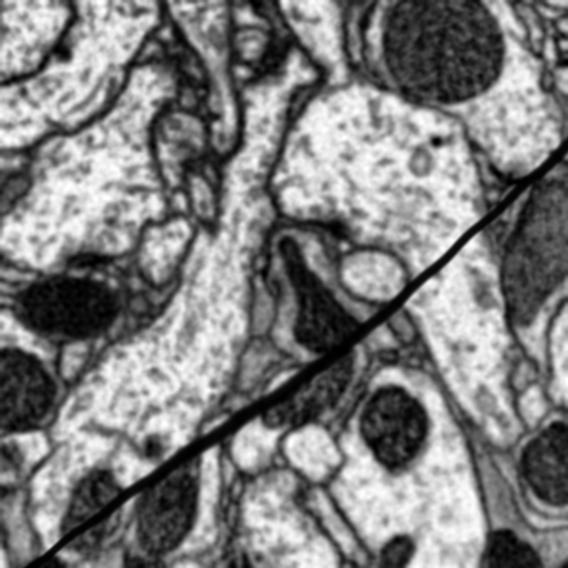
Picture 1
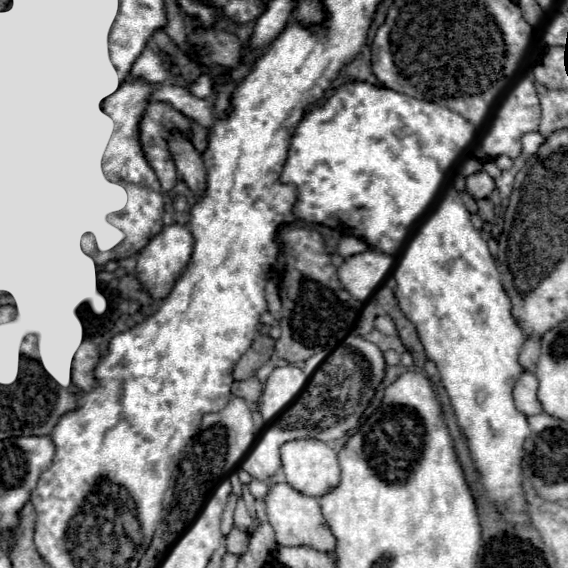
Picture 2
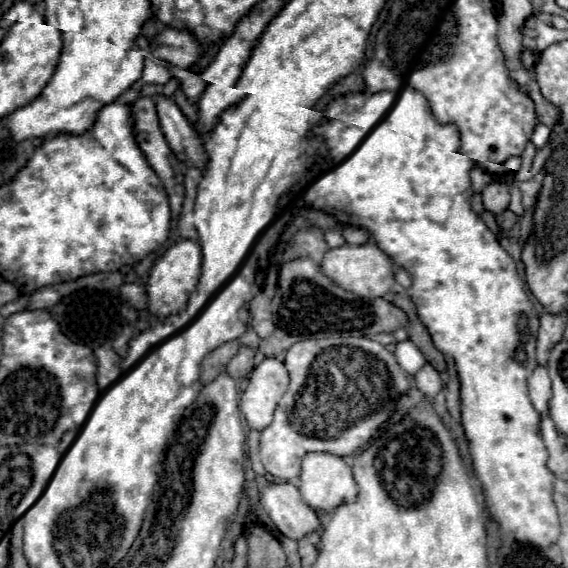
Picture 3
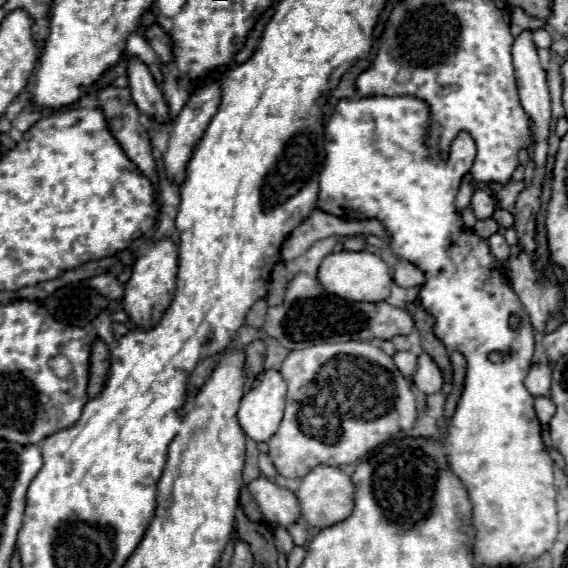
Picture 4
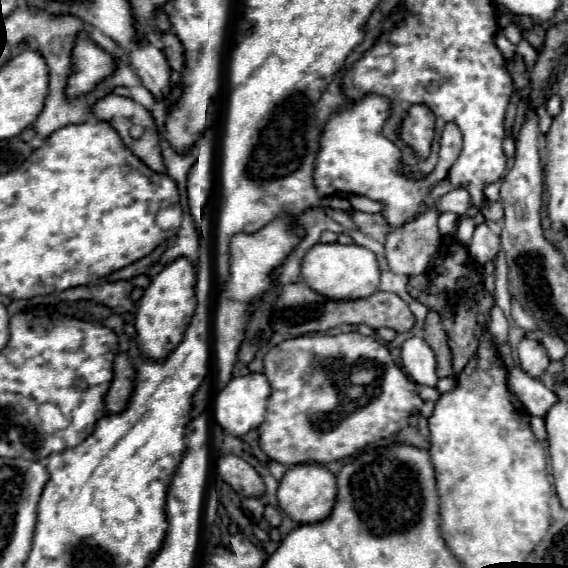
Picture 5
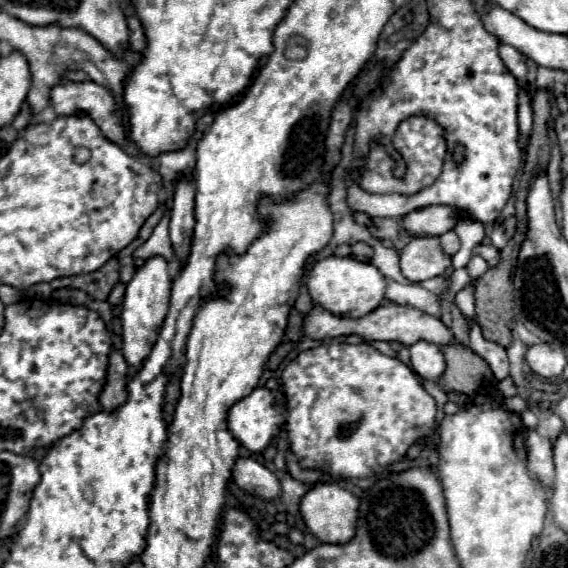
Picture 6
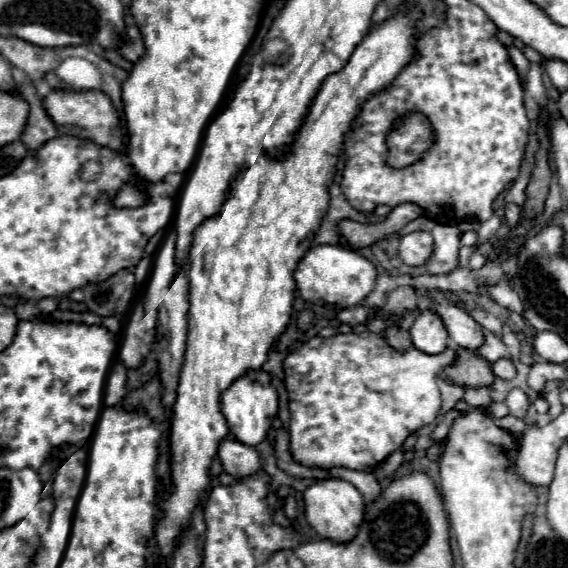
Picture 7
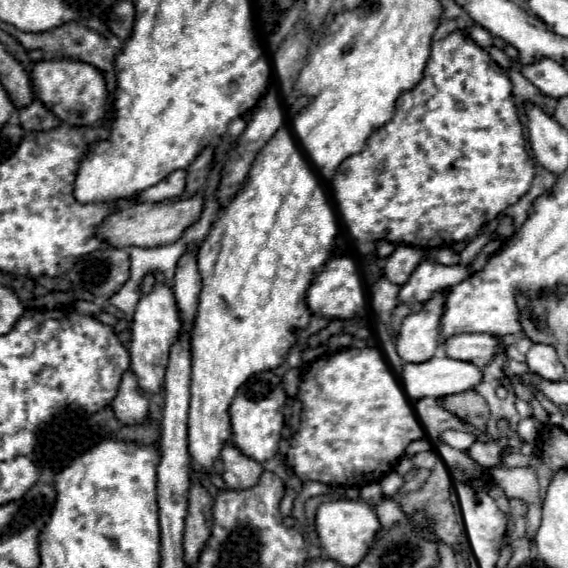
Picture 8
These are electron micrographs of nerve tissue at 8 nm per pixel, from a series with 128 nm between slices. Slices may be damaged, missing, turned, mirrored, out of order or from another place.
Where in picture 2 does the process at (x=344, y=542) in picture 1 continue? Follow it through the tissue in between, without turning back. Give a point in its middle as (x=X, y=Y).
(x=297, y=519)

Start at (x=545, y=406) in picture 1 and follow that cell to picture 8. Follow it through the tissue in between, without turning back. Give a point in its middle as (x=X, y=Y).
(x=543, y=359)

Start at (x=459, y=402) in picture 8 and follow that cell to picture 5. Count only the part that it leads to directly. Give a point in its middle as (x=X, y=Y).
(x=435, y=335)

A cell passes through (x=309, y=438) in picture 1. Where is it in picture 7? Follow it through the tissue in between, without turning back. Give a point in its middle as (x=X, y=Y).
(x=335, y=508)

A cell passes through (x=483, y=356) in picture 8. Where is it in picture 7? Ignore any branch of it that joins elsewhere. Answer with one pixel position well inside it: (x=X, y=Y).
(x=462, y=329)

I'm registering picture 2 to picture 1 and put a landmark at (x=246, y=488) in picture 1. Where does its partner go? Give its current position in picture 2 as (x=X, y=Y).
(x=246, y=494)

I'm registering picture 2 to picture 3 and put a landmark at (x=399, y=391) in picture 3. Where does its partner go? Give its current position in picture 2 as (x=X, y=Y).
(x=392, y=390)

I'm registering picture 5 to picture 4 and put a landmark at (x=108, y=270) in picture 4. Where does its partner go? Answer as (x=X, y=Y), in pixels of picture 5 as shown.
(x=124, y=281)

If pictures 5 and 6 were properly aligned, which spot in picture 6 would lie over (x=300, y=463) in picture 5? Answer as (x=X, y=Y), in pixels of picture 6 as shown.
(x=319, y=474)

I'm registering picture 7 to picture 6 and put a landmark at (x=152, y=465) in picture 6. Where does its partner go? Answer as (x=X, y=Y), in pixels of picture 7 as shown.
(x=145, y=451)

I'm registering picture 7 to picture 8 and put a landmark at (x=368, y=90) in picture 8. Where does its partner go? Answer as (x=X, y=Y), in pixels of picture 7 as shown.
(x=373, y=73)

